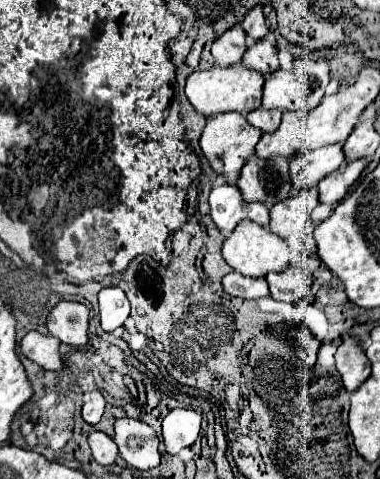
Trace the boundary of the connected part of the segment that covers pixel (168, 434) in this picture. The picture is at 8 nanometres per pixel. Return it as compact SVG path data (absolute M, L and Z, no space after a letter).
M173 409L163 419L163 441L171 455L191 447L201 433L203 413L195 409Z

